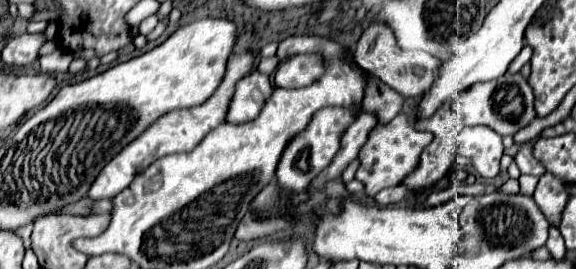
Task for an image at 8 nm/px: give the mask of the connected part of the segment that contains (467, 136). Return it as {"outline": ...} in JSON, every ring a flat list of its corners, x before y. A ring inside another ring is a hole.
{"outline":[[465,126,457,136,457,152,469,158,483,178,493,178,503,156,503,136,489,126]]}

